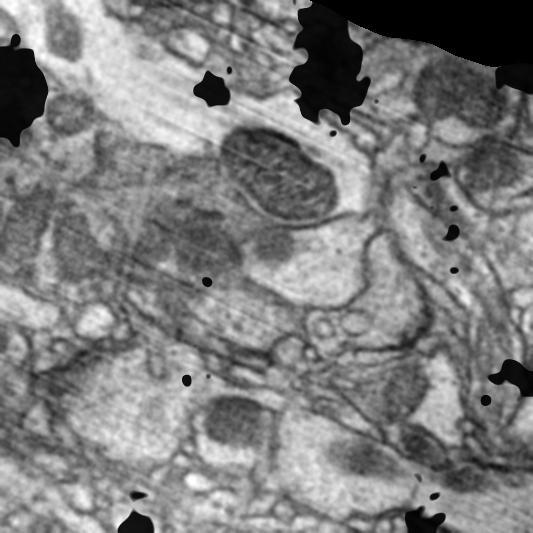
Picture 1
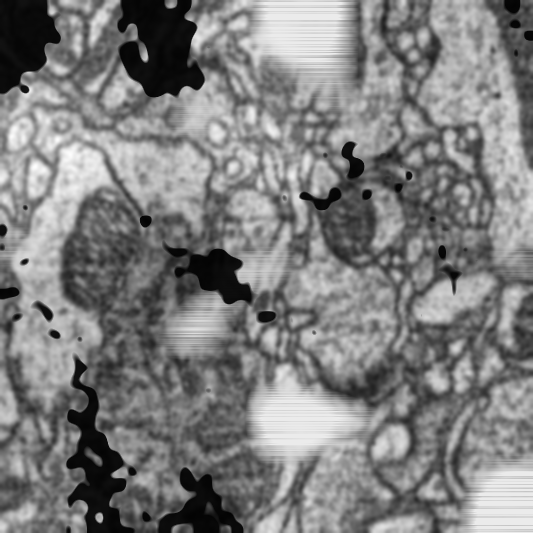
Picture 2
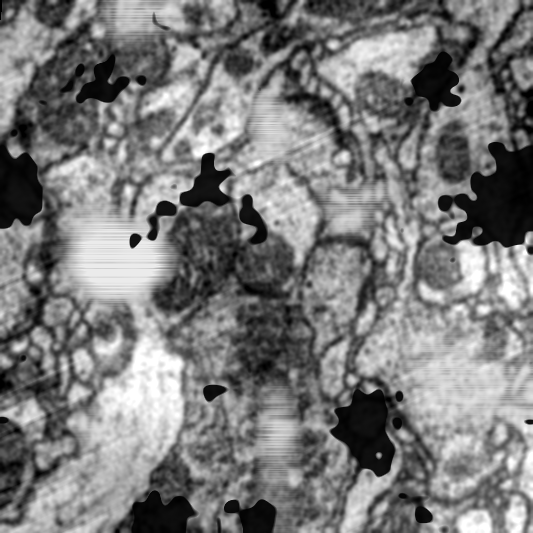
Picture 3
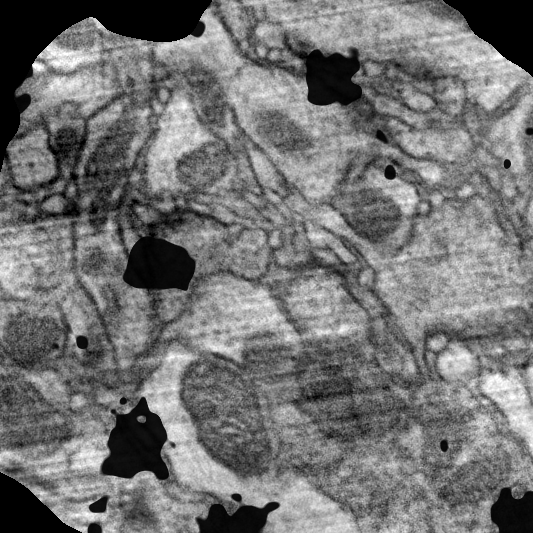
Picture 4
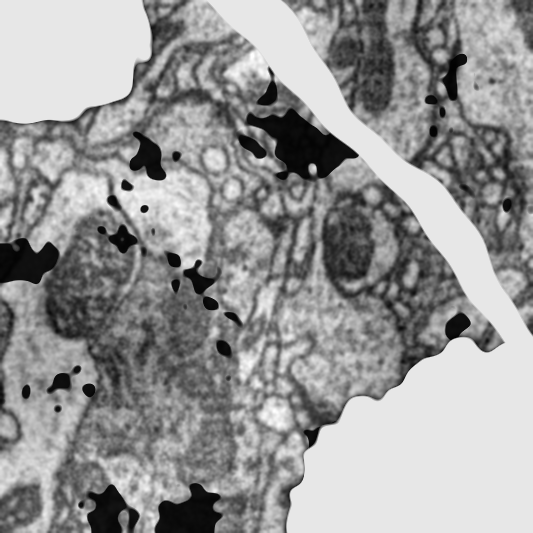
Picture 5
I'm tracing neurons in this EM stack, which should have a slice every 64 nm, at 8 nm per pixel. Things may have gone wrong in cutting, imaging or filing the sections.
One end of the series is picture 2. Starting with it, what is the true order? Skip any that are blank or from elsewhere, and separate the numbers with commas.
2, 5, 1, 4, 3

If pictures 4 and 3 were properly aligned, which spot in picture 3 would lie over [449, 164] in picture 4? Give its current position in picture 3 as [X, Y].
[526, 293]

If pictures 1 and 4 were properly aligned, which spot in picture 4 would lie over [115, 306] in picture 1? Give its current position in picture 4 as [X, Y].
[430, 366]

